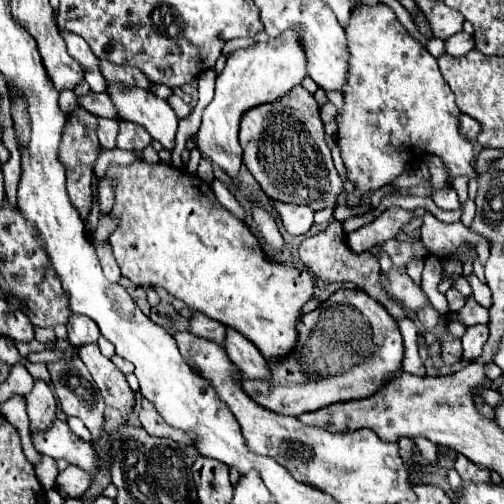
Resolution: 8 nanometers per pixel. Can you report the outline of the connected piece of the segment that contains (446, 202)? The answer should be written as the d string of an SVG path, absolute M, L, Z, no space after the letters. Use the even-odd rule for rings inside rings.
M444 188L444 190L434 190L432 192L432 200L444 208L444 210L458 210L458 194L452 188Z

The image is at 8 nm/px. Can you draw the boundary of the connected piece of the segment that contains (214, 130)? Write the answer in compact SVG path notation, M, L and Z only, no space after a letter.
M284 32L268 42L256 42L250 48L234 50L222 74L216 78L214 100L202 112L202 124L196 132L196 146L204 158L218 164L226 174L234 176L242 166L242 148L238 144L238 124L250 108L266 102L274 102L290 88L298 86L306 76L306 56L298 46L298 32Z

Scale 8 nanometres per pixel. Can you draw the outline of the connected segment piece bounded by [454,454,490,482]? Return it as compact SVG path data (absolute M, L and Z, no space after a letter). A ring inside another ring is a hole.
M458 454L458 460L456 460L456 472L460 474L462 482L490 482L490 472L488 470L482 470L478 466L474 466L466 456Z

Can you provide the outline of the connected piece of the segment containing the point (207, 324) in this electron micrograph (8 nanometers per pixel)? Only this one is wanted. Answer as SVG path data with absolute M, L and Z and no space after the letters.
M192 312L190 316L190 326L188 326L188 332L198 336L198 338L204 338L204 340L210 340L210 342L216 342L218 346L224 348L224 338L226 338L226 326L204 316L202 312Z

